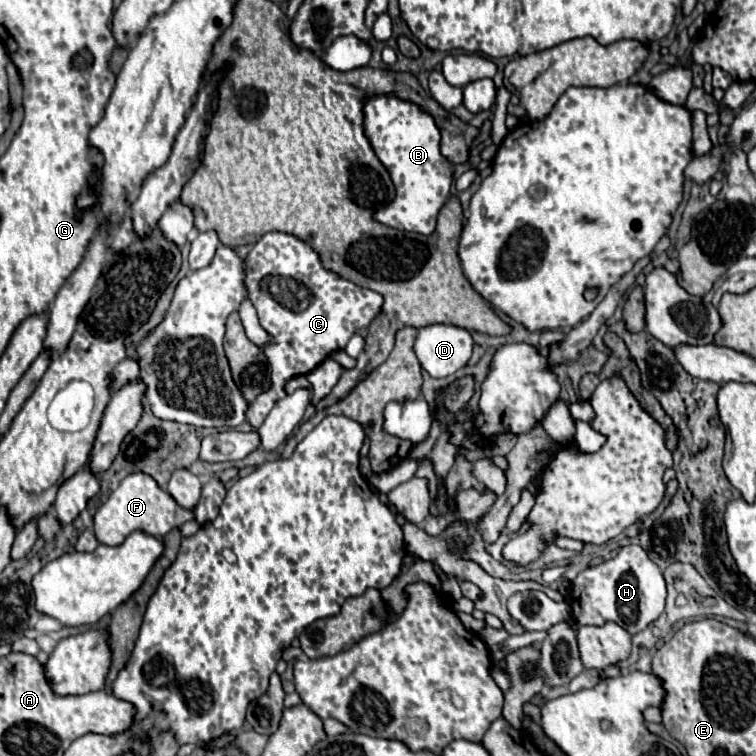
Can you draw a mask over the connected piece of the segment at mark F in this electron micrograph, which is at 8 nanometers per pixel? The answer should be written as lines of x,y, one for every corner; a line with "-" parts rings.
143,472
129,474
121,480
117,490
111,492
105,504
101,504
93,516
93,531
97,540
107,546
119,546
129,534
133,532
145,532
155,538
163,538
169,530
179,528
181,524
193,520
193,512
181,508
169,492
161,490
159,484
145,476

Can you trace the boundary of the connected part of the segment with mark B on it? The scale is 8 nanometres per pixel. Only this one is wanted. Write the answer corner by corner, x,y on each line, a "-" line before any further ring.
377,96
365,102
365,134
395,184
395,200
375,214
385,226
429,236
435,230
437,214
453,184
453,164
439,152
439,128
433,118
411,102
395,96

